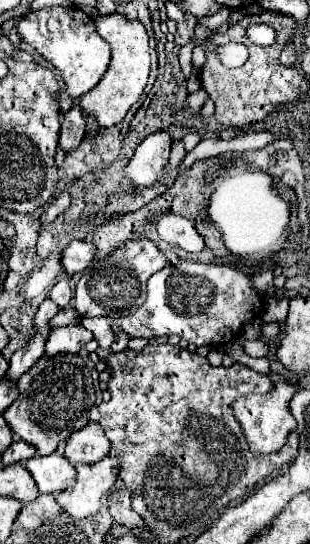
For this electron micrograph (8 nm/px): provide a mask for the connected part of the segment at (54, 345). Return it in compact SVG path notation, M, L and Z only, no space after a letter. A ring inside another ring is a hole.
M81 324L57 326L49 334L45 352L49 356L55 356L57 352L79 352L89 340L93 340L93 334L89 330L85 330Z

